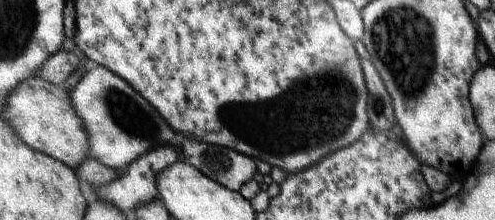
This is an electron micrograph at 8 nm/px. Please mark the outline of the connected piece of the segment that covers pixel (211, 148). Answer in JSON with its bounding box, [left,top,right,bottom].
[183,137,258,191]

